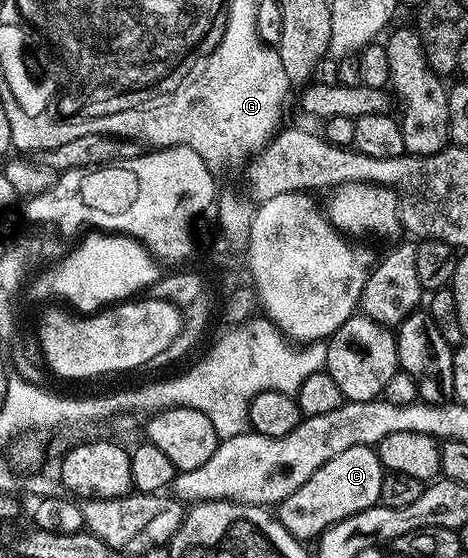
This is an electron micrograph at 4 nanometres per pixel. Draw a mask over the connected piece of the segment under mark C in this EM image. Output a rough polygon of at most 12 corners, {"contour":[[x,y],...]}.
{"contour":[[374,446],[325,461],[277,505],[295,539],[376,506],[384,474]]}

